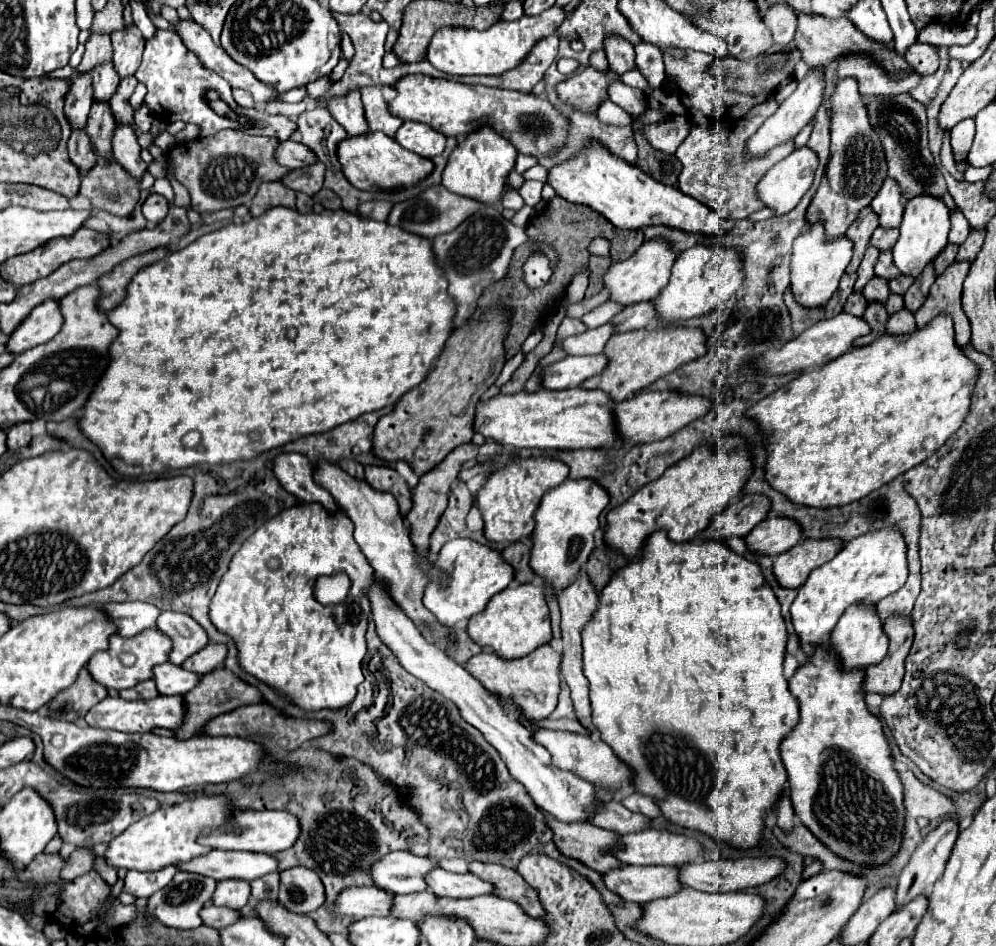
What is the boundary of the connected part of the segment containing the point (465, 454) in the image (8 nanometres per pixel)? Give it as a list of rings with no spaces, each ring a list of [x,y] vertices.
[[[472,443],[460,445],[460,449],[454,449],[436,469],[432,469],[432,471],[426,473],[426,475],[422,475],[420,481],[418,481],[418,485],[412,489],[412,501],[414,501],[414,505],[412,505],[410,513],[406,515],[406,521],[410,523],[412,543],[416,545],[416,551],[418,551],[420,555],[428,555],[428,551],[430,551],[430,535],[432,535],[432,531],[436,529],[438,519],[440,519],[440,515],[442,515],[444,509],[446,509],[446,499],[448,499],[450,487],[452,487],[452,483],[456,481],[462,463],[468,461],[468,459],[474,459],[474,457],[478,457],[478,447],[474,447]]]

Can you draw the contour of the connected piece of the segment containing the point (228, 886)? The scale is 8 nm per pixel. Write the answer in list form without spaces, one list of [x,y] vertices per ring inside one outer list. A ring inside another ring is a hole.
[[[226,879],[218,881],[216,891],[212,895],[212,903],[218,907],[230,907],[230,909],[242,909],[250,899],[250,883]]]

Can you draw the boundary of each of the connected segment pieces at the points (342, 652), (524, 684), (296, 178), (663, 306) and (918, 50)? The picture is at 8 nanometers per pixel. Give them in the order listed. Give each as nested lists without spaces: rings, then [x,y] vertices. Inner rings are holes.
[[[296,505],[284,509],[256,529],[232,557],[228,571],[224,573],[216,595],[210,603],[210,621],[214,627],[232,637],[238,649],[238,665],[248,675],[270,685],[278,695],[286,697],[292,705],[304,711],[320,709],[344,709],[356,697],[358,685],[364,681],[362,659],[366,655],[366,625],[370,615],[368,581],[372,579],[372,567],[352,537],[354,525],[344,511],[328,515],[322,505]],[[344,571],[350,581],[350,593],[344,603],[320,605],[314,599],[314,583],[320,575]]]
[[[550,645],[538,647],[530,655],[520,657],[520,659],[512,659],[512,661],[504,661],[504,659],[496,657],[494,653],[482,651],[482,653],[468,659],[466,671],[474,679],[478,679],[496,697],[510,699],[514,705],[518,705],[522,709],[524,717],[528,717],[532,721],[546,719],[554,711],[554,707],[558,703],[560,655]]]
[[[320,161],[304,167],[304,169],[296,169],[296,171],[290,171],[284,179],[282,179],[284,185],[288,185],[290,189],[294,191],[302,191],[306,195],[316,195],[320,189],[322,189],[322,183],[324,183],[324,165],[320,165]]]
[[[696,245],[678,255],[672,265],[672,275],[668,285],[660,291],[660,295],[652,301],[656,317],[666,325],[700,317],[726,303],[744,283],[744,271],[740,269],[740,255],[734,249],[722,247],[704,247]]]
[[[916,43],[908,49],[908,53],[904,55],[904,59],[916,69],[916,73],[920,75],[930,75],[938,69],[940,65],[940,57],[938,57],[938,49],[934,45],[924,45],[924,43]]]

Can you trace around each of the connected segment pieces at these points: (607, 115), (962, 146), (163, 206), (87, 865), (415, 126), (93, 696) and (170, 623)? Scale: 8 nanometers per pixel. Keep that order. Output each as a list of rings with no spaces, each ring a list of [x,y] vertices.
[[[610,99],[602,101],[602,105],[600,105],[598,111],[600,111],[600,119],[608,121],[612,125],[630,125],[632,123],[632,117],[622,107],[614,105]]]
[[[960,121],[952,131],[950,131],[950,145],[952,145],[952,153],[954,153],[954,161],[962,163],[966,161],[966,155],[970,151],[972,139],[975,135],[974,121]]]
[[[152,193],[144,203],[142,203],[142,215],[154,225],[154,223],[160,223],[166,215],[168,215],[168,201],[158,195],[158,193]]]
[[[76,849],[68,857],[66,865],[62,867],[60,879],[66,881],[66,883],[72,883],[76,877],[80,877],[80,875],[84,875],[92,869],[92,861],[94,861],[94,855],[88,849]]]
[[[404,121],[402,127],[396,131],[396,141],[426,159],[432,159],[440,155],[446,147],[446,137],[428,127],[426,123],[416,123],[416,121]]]
[[[80,671],[78,679],[46,705],[46,711],[52,717],[58,717],[66,711],[66,721],[80,721],[90,707],[94,707],[98,701],[106,697],[106,693],[108,691],[102,685],[96,685],[96,681],[88,677],[88,673]]]
[[[160,613],[156,619],[156,629],[172,641],[172,651],[168,653],[168,663],[172,665],[180,665],[208,645],[204,629],[200,629],[200,625],[196,625],[196,621],[192,621],[186,613]]]

